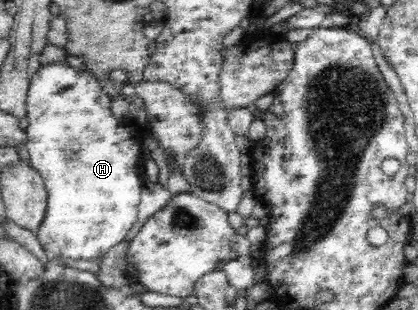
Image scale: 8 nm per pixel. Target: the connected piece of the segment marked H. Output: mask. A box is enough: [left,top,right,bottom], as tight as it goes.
[26,63,149,262]

